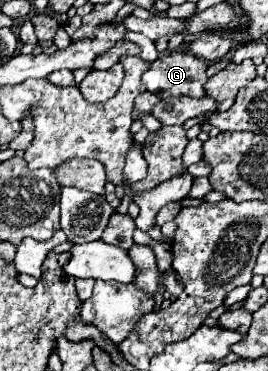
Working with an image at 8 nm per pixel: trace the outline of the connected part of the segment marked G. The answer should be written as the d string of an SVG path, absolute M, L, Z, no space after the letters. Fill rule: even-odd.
M164 52L160 58L144 72L142 82L146 90L158 98L178 98L178 96L204 96L204 84L208 64L186 52Z

